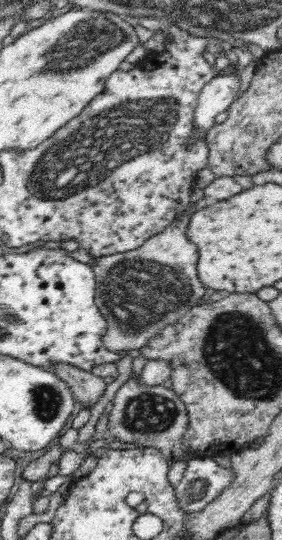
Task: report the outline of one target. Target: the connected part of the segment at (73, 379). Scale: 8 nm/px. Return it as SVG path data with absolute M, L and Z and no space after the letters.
M64 363L49 369L69 385L75 402L82 403L84 408L90 410L102 399L107 385L103 378L94 375L91 371L82 371Z

